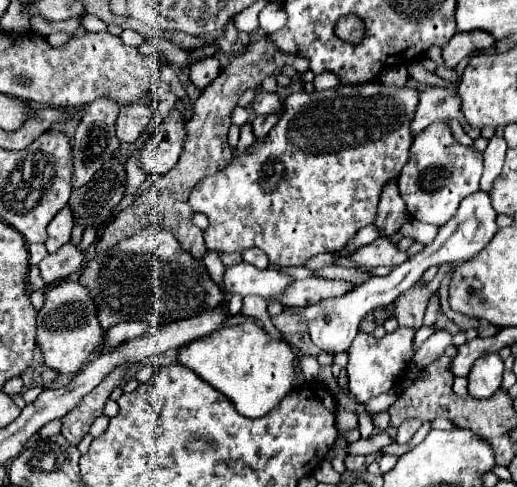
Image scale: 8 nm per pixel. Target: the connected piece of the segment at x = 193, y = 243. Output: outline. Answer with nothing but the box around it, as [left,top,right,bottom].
[97,39,307,259]

